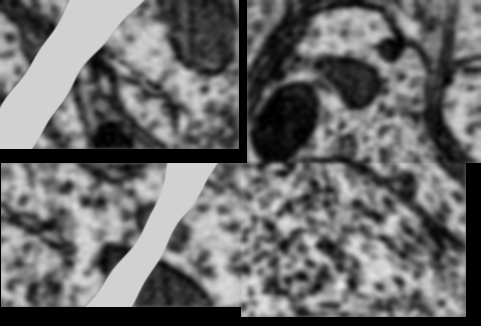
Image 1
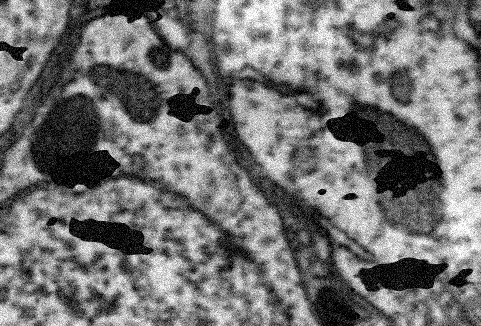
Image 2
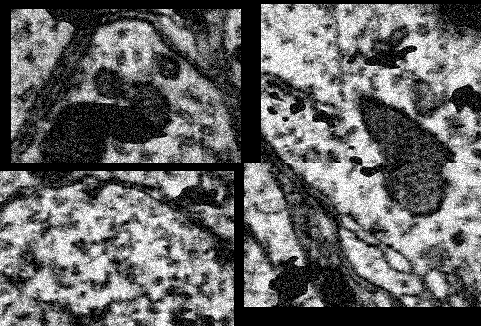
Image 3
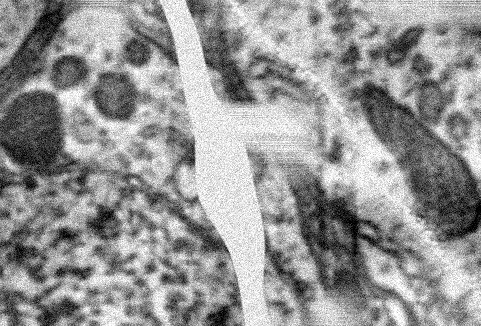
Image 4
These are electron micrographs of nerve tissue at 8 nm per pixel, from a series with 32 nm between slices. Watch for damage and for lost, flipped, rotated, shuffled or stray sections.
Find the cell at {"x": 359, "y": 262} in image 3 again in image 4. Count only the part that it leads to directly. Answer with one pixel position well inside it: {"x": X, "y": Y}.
{"x": 382, "y": 269}

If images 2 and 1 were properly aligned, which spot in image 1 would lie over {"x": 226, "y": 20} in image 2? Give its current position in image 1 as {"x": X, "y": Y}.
{"x": 467, "y": 17}

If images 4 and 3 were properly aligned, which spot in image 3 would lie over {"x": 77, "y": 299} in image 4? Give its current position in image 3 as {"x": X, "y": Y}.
{"x": 102, "y": 309}

